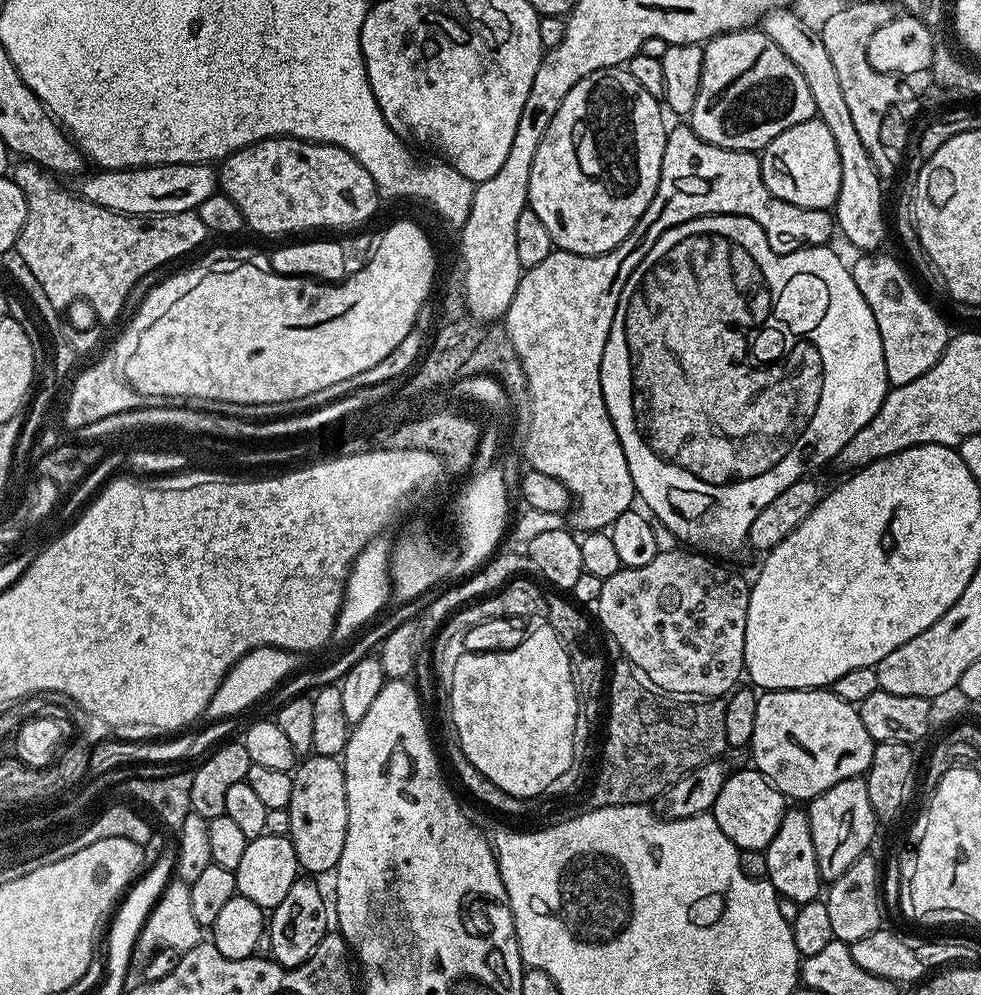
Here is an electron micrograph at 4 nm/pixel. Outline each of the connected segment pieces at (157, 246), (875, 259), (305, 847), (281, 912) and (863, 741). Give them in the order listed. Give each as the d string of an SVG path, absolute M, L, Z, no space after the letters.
M31 162L17 163L14 168L14 179L16 185L22 190L22 194L26 198L26 206L28 207L26 222L22 226L20 236L16 240L15 248L21 252L22 259L26 266L30 268L34 277L38 278L39 283L43 287L43 292L50 298L50 301L56 309L67 310L70 306L70 302L85 300L86 302L90 302L90 306L94 306L97 321L99 321L101 325L112 324L119 318L120 311L123 310L124 303L128 300L128 295L135 290L136 283L138 283L143 276L148 276L155 268L160 268L163 264L168 264L171 260L176 260L179 256L184 256L187 252L194 251L204 239L209 239L210 236L208 227L202 222L199 211L179 212L178 214L166 214L165 216L127 216L126 214L118 214L114 210L106 210L102 206L94 206L94 202L83 200L80 195L73 194L71 191L68 193L66 189L59 188L59 186L56 185L58 180L55 175L45 172L44 169L39 168L37 164Z
M860 254L856 261L851 261L852 277L862 294L866 298L866 306L870 306L870 314L874 314L874 322L878 322L878 334L882 338L882 358L886 362L886 378L889 385L895 386L914 382L914 378L922 378L934 362L946 350L950 339L948 324L940 317L940 312L912 285L908 272L892 256L881 254Z
M312 754L297 763L292 781L294 790L290 790L286 819L290 822L288 836L294 846L296 861L305 873L331 873L342 858L342 846L346 846L348 807L344 765L335 756Z
M297 878L294 886L286 893L286 898L278 902L276 908L271 909L266 920L266 948L270 951L271 959L283 966L283 968L297 968L302 962L306 962L314 954L314 950L322 942L322 938L330 931L330 904L324 901L324 892L315 884L312 878Z
M795 688L785 692L761 691L758 710L754 714L754 734L750 745L751 763L789 801L807 802L818 794L830 790L846 778L863 777L872 761L874 742L862 726L857 705L842 702L835 691L823 688Z

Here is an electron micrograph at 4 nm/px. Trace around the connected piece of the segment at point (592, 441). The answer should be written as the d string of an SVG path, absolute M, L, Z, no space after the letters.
M690 126L673 127L666 138L666 150L662 154L658 190L650 206L646 206L646 214L638 218L634 230L630 230L626 239L614 246L614 250L597 256L552 251L546 258L542 258L542 262L538 262L538 266L527 269L521 275L514 302L510 302L507 314L502 317L502 325L529 378L530 395L534 400L534 416L523 437L527 467L534 472L550 474L550 478L558 478L558 482L566 486L569 497L574 501L570 524L577 533L611 529L618 514L629 511L633 507L632 500L637 499L634 478L630 478L630 466L626 466L626 454L622 454L622 442L618 442L618 434L610 422L600 381L602 350L606 350L610 326L620 311L618 298L634 274L638 262L652 255L658 238L662 238L666 230L697 220L700 216L750 218L762 226L762 234L766 234L770 250L780 256L796 252L802 247L819 248L829 243L832 232L834 236L834 216L831 211L823 208L799 208L790 202L782 202L782 198L774 198L774 194L766 190L757 153L732 152L728 148L719 148L698 138Z

